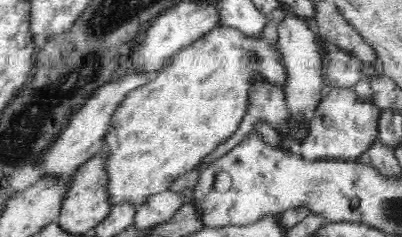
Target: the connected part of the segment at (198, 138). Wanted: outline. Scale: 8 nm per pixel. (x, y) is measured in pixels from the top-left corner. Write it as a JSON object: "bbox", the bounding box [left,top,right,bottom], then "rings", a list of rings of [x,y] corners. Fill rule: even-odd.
{"bbox":[100,25,288,206],"rings":[[[220,25],[191,46],[180,50],[151,81],[128,94],[124,104],[115,115],[115,126],[106,134],[106,146],[100,153],[108,151],[106,171],[110,175],[108,191],[112,206],[122,201],[142,204],[146,197],[167,191],[174,180],[198,166],[208,154],[220,144],[232,140],[236,130],[247,118],[250,90],[254,82],[267,82],[278,88],[286,88],[288,69],[284,65],[280,44],[266,42],[259,36],[249,36],[236,28]]]}

